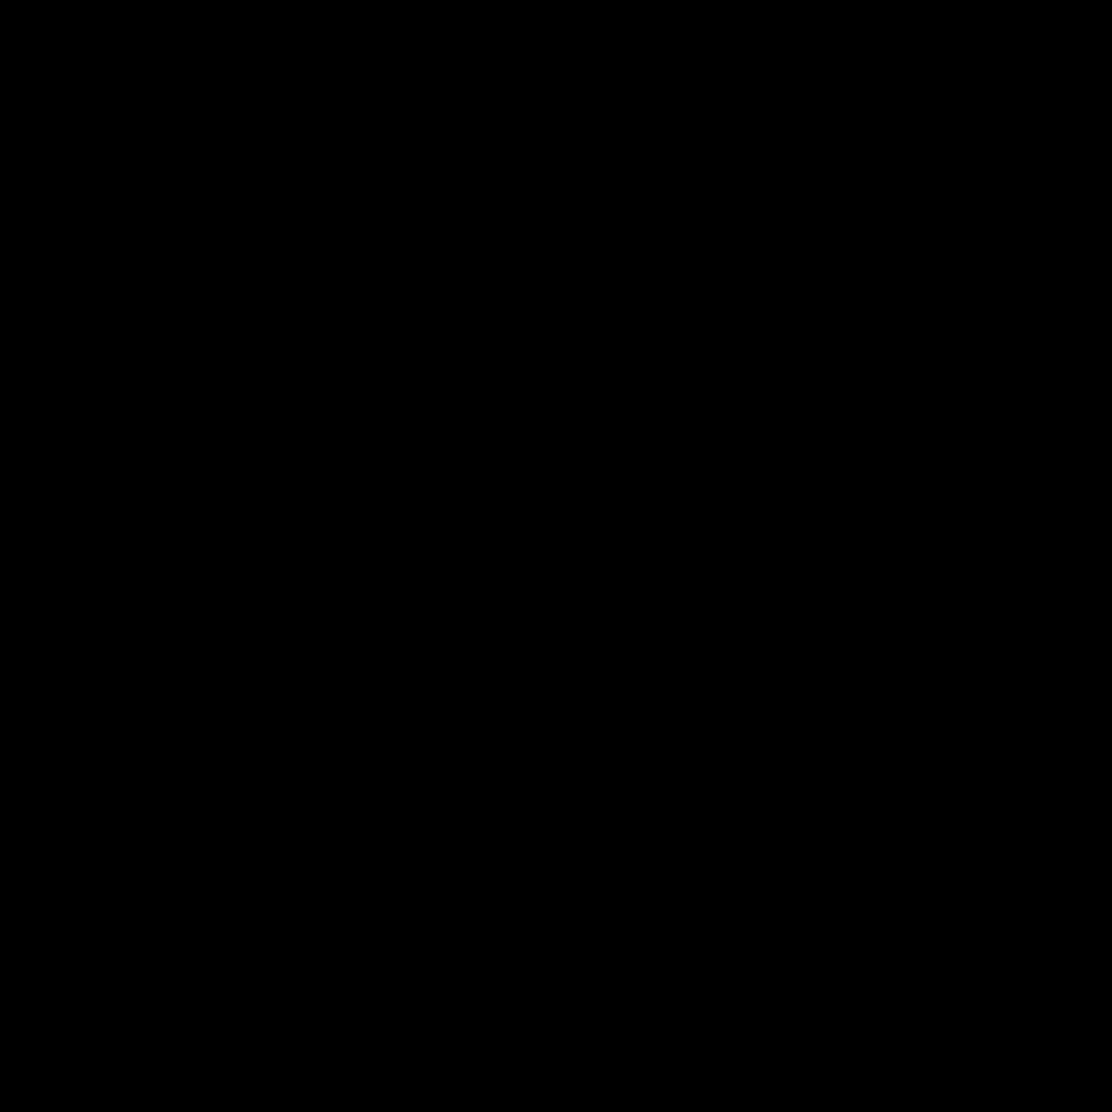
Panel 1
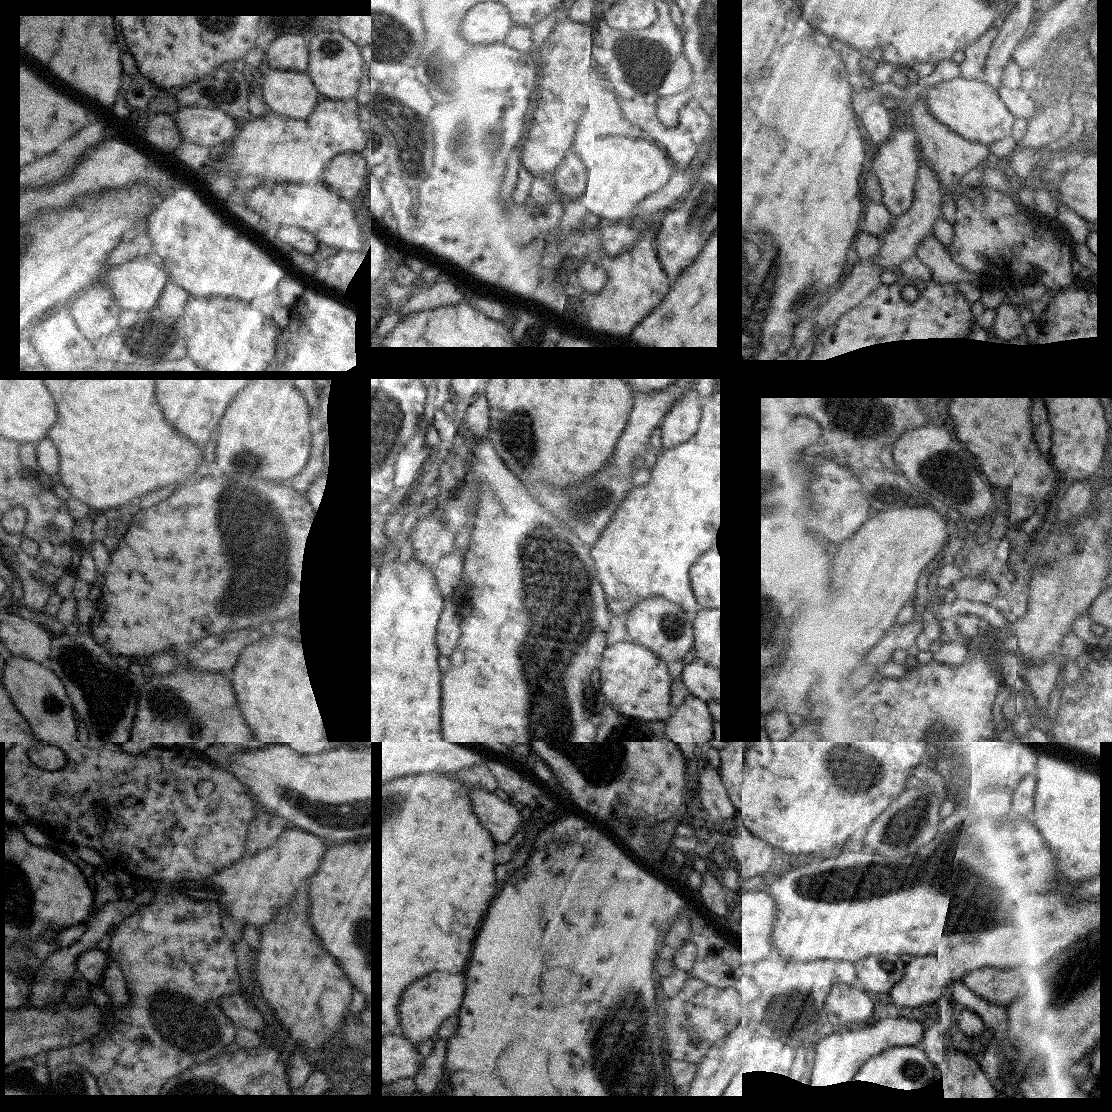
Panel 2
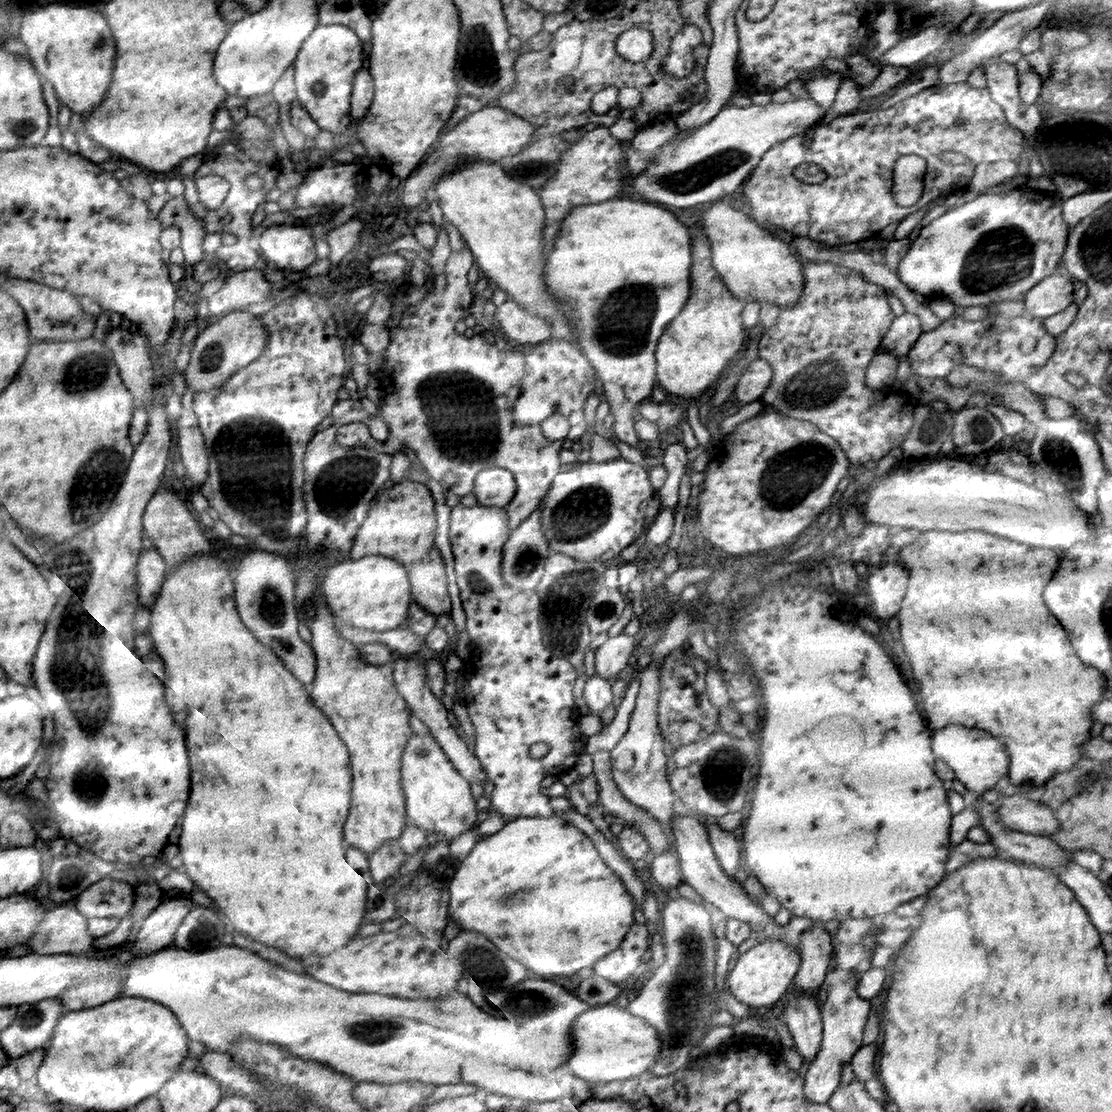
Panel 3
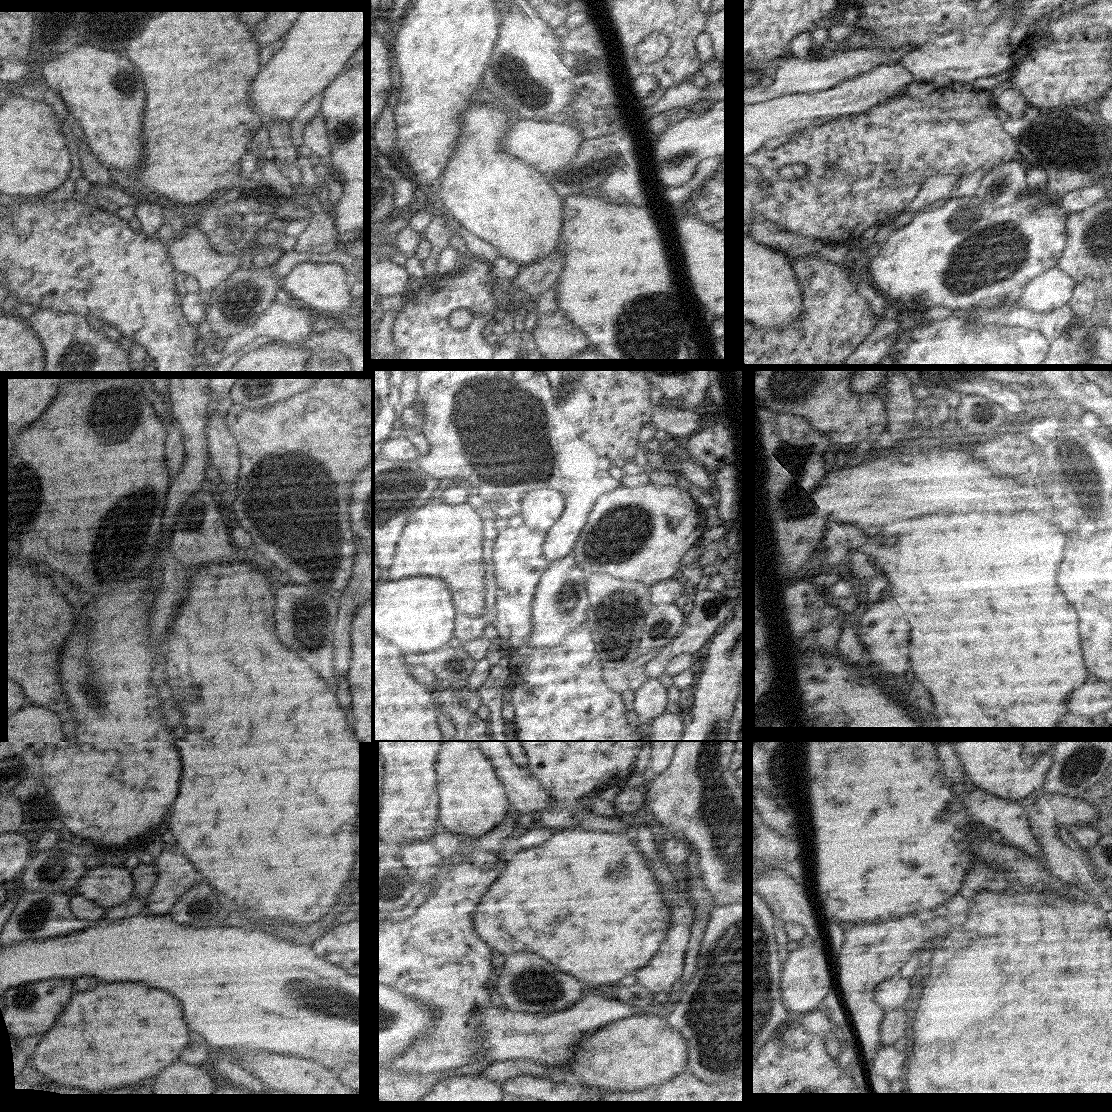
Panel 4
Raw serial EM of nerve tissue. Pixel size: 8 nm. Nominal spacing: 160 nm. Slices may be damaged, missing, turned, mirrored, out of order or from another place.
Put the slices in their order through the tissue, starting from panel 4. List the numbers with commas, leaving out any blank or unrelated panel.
4, 3, 2

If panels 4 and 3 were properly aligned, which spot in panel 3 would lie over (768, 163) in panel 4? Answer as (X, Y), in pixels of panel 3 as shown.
(787, 165)

